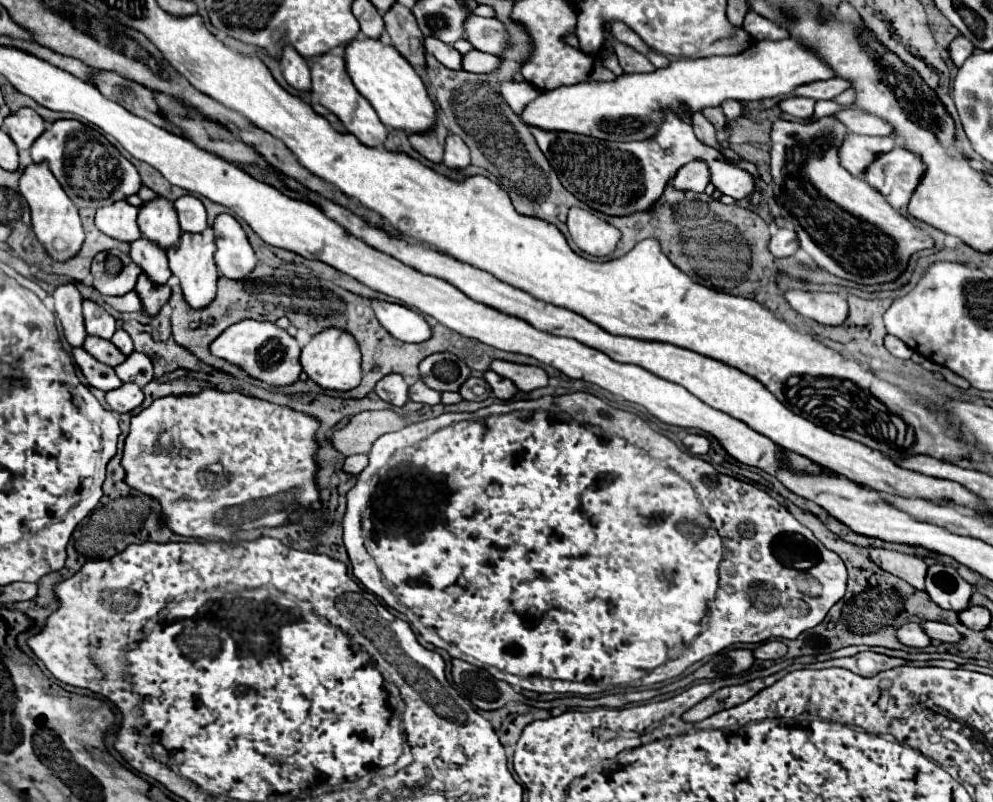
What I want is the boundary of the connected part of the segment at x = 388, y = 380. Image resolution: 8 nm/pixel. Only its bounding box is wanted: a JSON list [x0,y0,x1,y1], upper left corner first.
[376,375,408,407]

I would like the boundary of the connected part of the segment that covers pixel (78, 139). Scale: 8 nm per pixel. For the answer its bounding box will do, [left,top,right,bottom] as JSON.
[30,119,142,207]

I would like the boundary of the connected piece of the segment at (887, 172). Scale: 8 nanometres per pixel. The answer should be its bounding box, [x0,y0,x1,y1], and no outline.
[864,147,924,195]

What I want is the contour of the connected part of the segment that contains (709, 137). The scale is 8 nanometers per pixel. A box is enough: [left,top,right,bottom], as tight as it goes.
[692,112,718,147]

